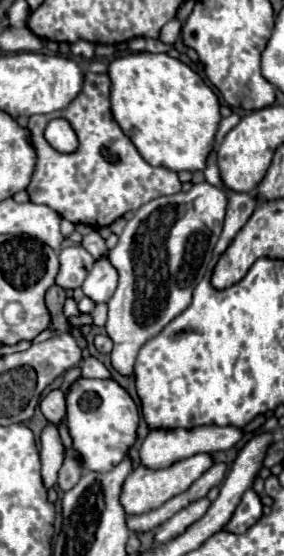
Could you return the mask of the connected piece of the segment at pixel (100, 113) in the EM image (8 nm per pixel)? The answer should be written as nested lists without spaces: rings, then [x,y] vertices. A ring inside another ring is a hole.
[[[88,71],[86,81],[82,83],[82,93],[78,93],[78,97],[74,97],[74,101],[66,109],[48,113],[46,117],[30,117],[28,123],[32,145],[36,149],[36,167],[26,189],[30,201],[52,207],[72,223],[106,227],[112,221],[120,219],[126,211],[136,211],[156,197],[172,195],[182,189],[176,171],[170,171],[166,167],[152,167],[140,157],[134,143],[114,121],[108,97],[110,77]],[[54,117],[64,117],[70,121],[80,141],[76,153],[58,153],[44,139],[44,127]]]

